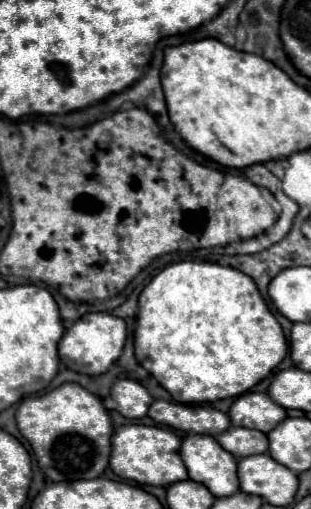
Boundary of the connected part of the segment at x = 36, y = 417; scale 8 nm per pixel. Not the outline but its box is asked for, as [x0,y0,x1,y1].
[16,383,112,481]

